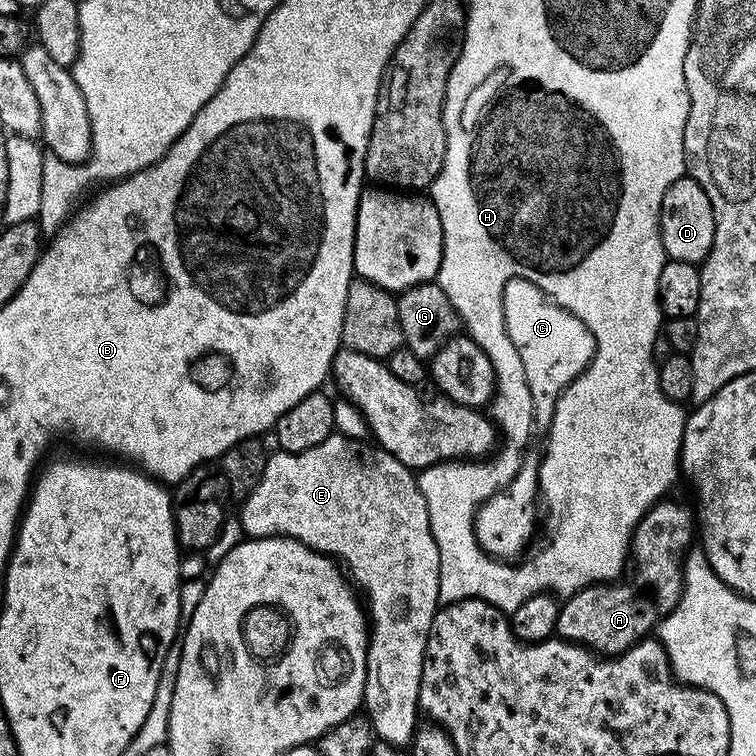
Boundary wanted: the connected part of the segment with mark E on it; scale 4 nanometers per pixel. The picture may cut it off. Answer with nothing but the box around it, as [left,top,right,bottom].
[240,432,441,747]

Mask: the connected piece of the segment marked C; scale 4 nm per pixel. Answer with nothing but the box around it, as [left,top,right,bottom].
[502,276,596,425]

